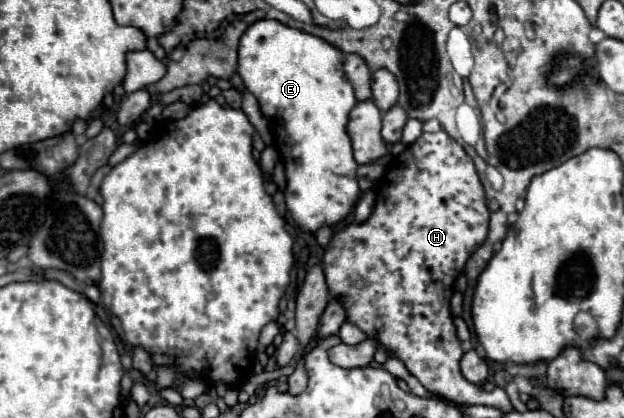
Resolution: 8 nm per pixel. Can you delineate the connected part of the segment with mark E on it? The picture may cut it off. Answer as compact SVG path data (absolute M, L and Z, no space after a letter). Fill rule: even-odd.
M257 21L241 37L237 73L257 97L263 117L283 137L287 175L285 201L305 233L343 221L361 197L357 161L347 135L349 113L357 105L351 81L343 71L345 53L325 39L287 27L279 21Z

